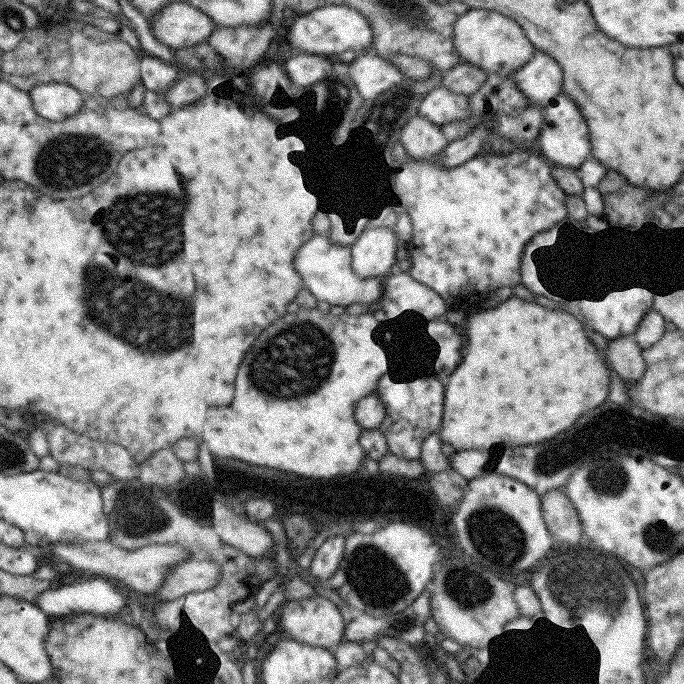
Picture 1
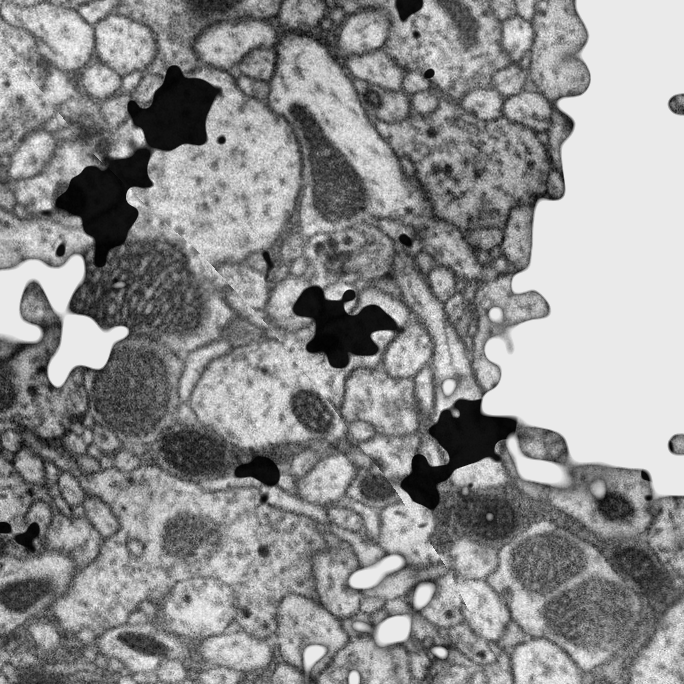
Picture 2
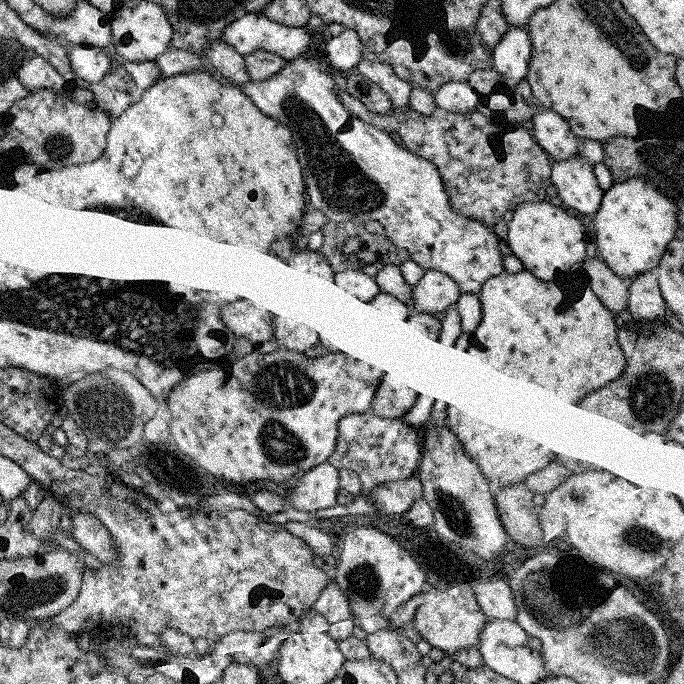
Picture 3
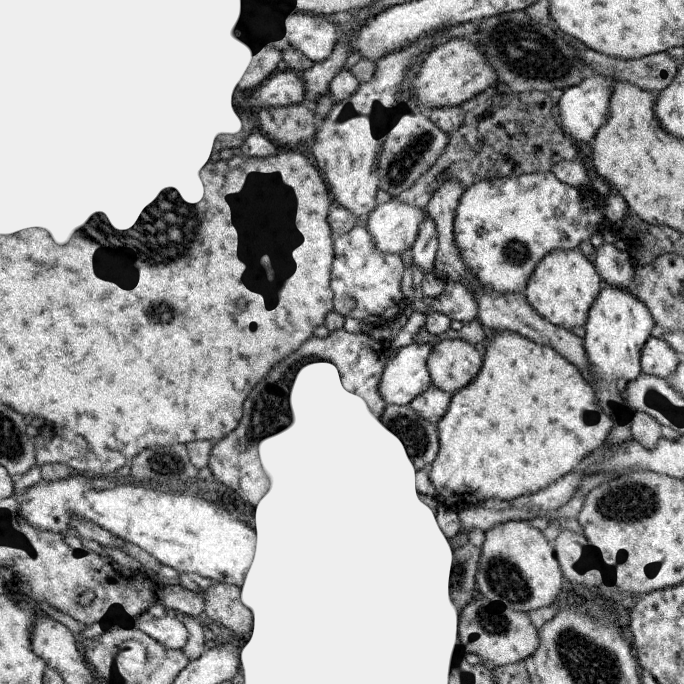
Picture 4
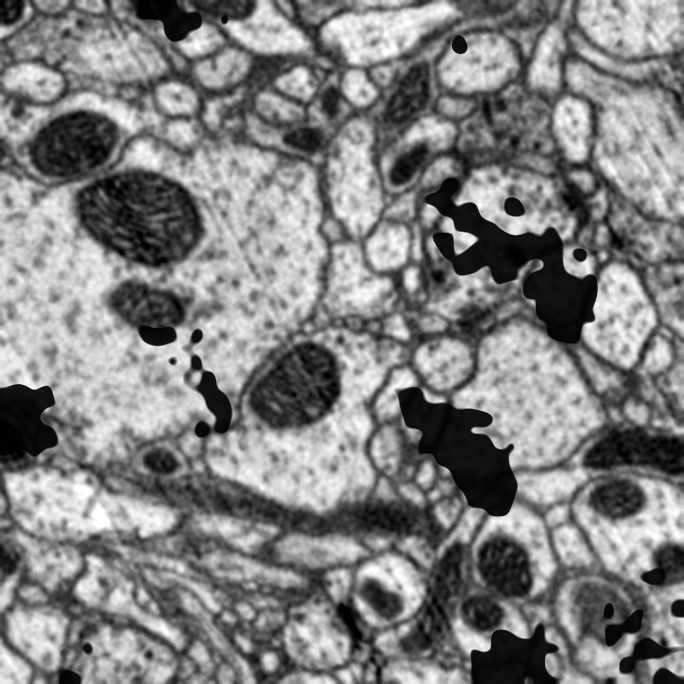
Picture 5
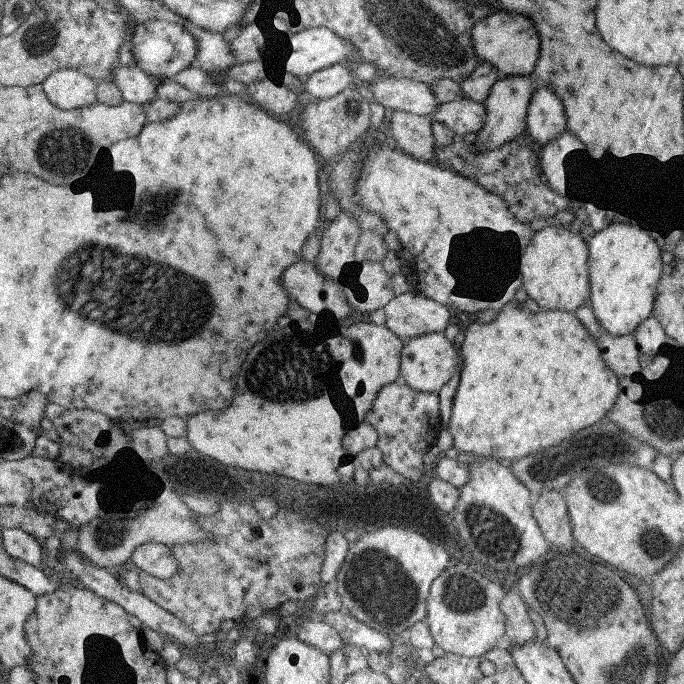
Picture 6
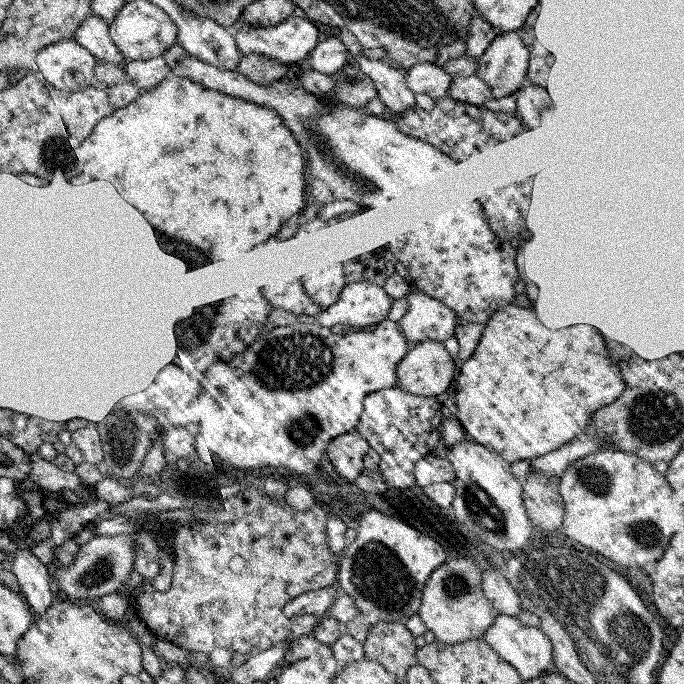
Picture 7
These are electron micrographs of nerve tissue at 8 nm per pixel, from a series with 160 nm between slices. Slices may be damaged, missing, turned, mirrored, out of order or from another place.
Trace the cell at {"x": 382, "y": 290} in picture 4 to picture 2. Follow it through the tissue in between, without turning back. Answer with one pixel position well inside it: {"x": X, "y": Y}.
{"x": 241, "y": 284}

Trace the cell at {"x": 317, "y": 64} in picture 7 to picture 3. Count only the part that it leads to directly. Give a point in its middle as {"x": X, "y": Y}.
{"x": 344, "y": 52}

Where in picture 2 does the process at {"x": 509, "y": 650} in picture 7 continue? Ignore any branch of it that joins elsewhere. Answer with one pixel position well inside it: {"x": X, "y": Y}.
{"x": 475, "y": 599}

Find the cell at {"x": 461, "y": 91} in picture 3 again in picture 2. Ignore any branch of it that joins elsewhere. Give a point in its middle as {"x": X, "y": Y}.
{"x": 487, "y": 104}

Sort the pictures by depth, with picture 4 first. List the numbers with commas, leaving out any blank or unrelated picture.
4, 5, 1, 6, 7, 3, 2

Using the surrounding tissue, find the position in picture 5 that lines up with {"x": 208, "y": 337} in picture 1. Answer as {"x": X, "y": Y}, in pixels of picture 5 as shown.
{"x": 211, "y": 352}

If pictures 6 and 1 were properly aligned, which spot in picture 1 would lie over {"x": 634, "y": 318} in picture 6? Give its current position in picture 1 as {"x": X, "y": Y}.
{"x": 631, "y": 303}

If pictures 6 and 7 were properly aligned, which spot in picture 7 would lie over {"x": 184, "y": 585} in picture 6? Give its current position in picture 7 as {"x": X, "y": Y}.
{"x": 196, "y": 611}

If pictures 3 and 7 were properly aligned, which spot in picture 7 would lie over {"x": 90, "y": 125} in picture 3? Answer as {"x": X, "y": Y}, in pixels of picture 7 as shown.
{"x": 78, "y": 125}

